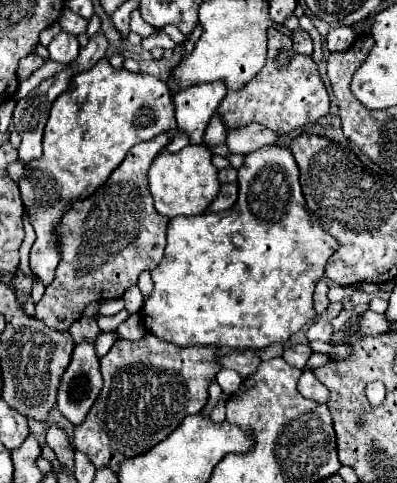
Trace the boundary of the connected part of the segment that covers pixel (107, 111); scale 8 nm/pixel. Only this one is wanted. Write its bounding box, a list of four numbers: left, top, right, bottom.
[19,57,175,287]

